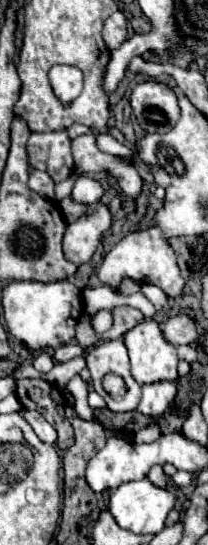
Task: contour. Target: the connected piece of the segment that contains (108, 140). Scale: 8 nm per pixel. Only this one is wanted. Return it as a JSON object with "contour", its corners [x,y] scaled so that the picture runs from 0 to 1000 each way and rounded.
{"contour":[[[466,248],[466,266],[495,281],[534,281],[534,284],[563,284],[563,288],[591,288],[591,292],[620,292],[639,284],[630,273],[563,262],[534,248]]]}

